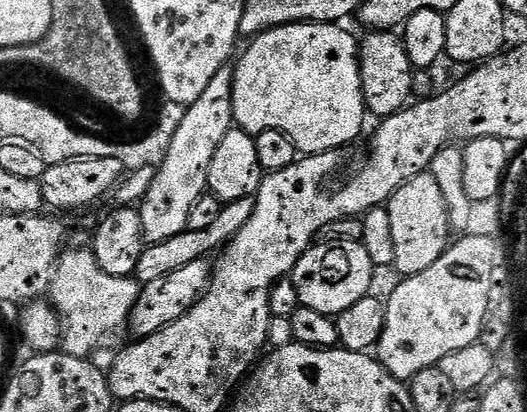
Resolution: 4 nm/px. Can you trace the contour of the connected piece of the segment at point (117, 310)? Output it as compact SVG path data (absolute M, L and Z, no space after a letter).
M89 252L62 253L56 259L48 288L52 295L49 297L50 301L65 329L62 335L62 353L72 354L78 358L87 358L90 350L98 348L99 341L110 332L113 326L122 324L121 315L129 313L131 306L133 310L141 293L140 283L134 277L109 276L104 269L95 264L94 255Z

